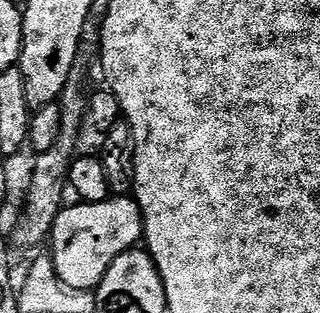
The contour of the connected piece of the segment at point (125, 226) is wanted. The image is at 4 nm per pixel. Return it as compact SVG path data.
M110 197L101 203L76 201L73 204L73 207L68 205L61 209L54 221L50 254L58 277L70 285L70 289L95 292L114 257L133 250L143 240L144 218L132 197Z

